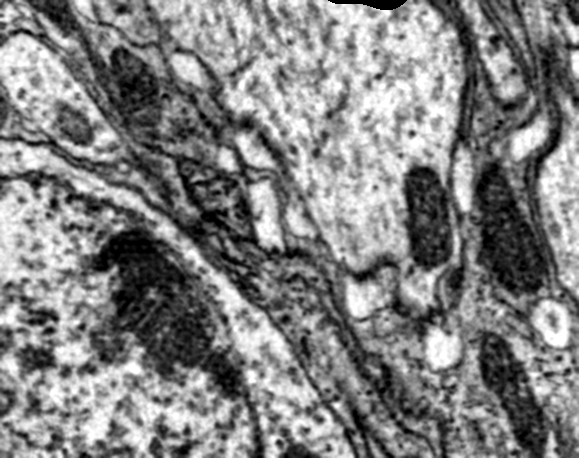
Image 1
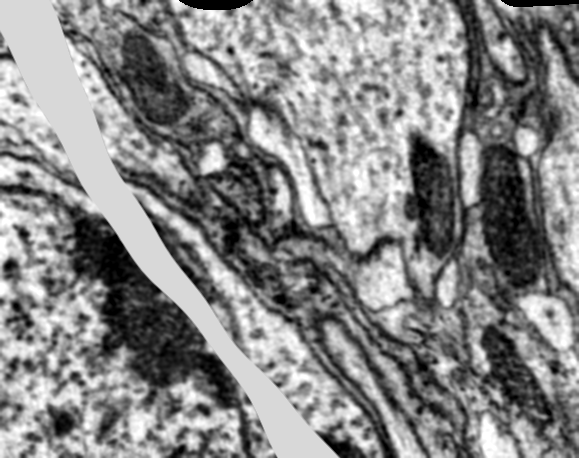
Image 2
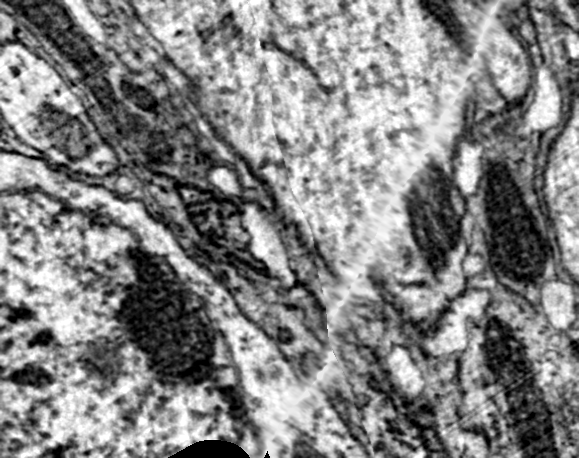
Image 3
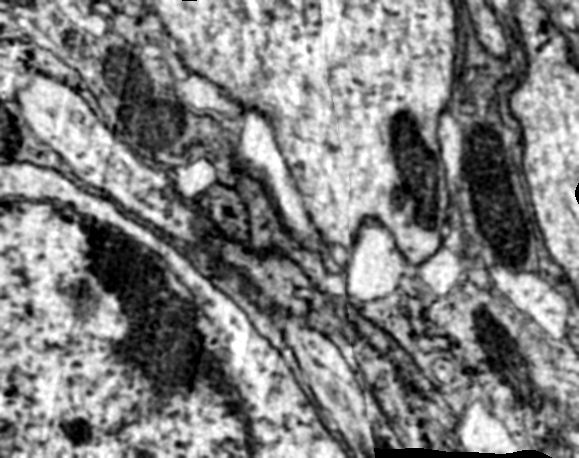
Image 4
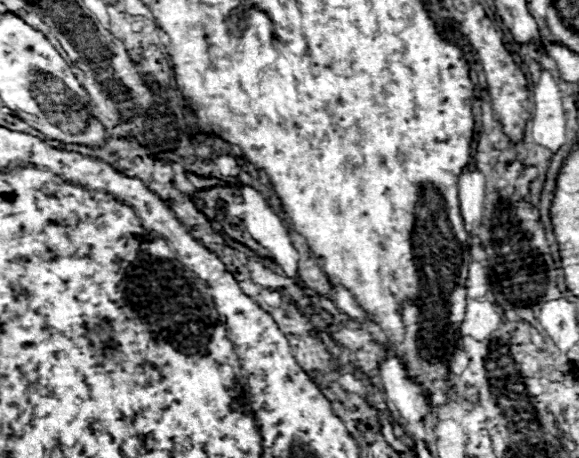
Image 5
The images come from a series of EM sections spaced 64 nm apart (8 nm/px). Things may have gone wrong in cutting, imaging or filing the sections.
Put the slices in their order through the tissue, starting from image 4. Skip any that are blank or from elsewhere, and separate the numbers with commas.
4, 2, 1, 3, 5

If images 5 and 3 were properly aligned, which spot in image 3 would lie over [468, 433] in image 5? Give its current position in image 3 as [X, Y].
[469, 414]

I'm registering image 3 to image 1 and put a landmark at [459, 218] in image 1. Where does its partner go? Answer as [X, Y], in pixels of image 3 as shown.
[460, 199]

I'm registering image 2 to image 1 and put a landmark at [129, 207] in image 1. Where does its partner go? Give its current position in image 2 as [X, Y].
[144, 197]

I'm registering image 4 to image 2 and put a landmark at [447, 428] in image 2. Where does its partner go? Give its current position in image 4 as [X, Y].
[427, 426]

